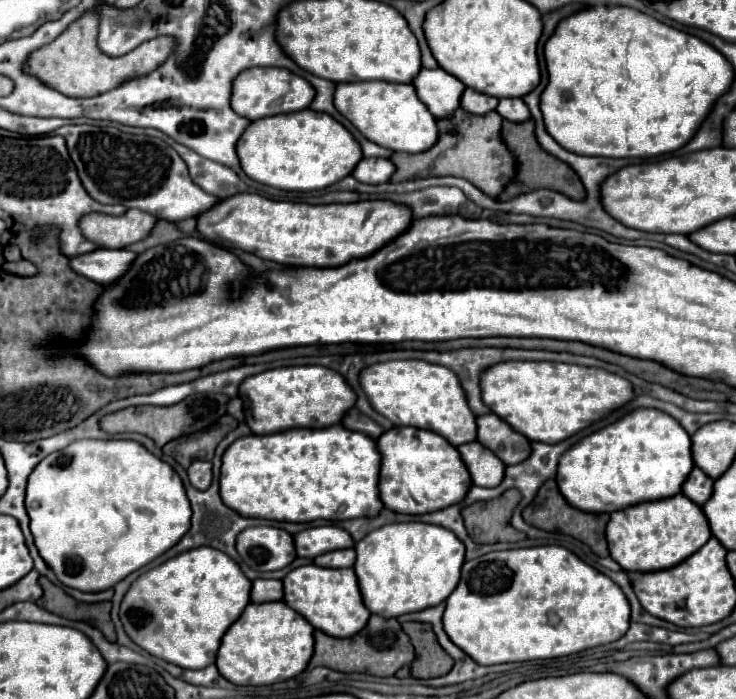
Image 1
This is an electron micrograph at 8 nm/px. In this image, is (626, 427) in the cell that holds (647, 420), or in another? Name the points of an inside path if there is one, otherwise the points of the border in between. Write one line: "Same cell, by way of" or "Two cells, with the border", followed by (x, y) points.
Same cell, by way of (641, 422)

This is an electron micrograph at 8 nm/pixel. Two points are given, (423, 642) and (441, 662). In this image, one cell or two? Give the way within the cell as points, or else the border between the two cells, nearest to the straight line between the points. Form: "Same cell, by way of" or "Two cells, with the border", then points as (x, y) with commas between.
Same cell, by way of (431, 652)

